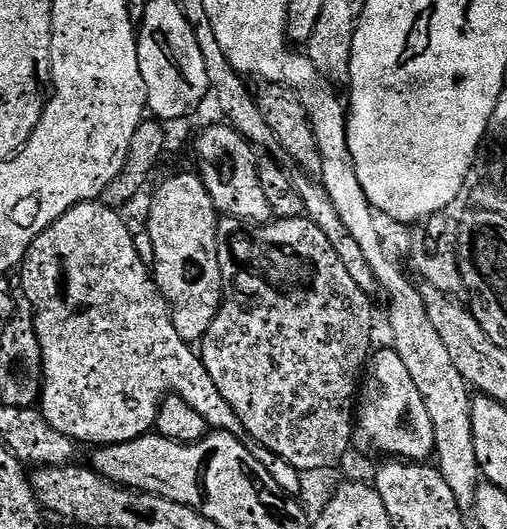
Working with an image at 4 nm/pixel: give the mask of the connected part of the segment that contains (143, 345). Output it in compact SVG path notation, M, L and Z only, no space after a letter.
M101 200L77 204L73 208L69 208L69 212L65 212L65 216L58 218L44 234L35 238L21 263L23 294L27 297L28 304L31 305L32 312L30 311L30 313L33 315L35 331L43 349L43 392L41 395L43 419L53 428L57 428L57 432L74 438L76 443L92 442L95 448L116 446L122 442L137 440L144 434L152 433L159 415L159 405L168 396L178 396L183 398L185 404L192 406L196 412L201 412L201 416L205 416L208 427L212 431L236 436L242 435L244 429L237 412L233 412L229 400L225 400L225 396L221 396L221 392L217 390L217 384L213 384L213 376L209 376L202 357L196 351L195 354L191 351L194 350L192 343L181 340L181 336L173 324L171 309L161 296L148 263L147 266L143 263L143 258L139 255L138 248L135 247L135 238L131 235L126 220L119 214L122 213L118 209L105 205Z

